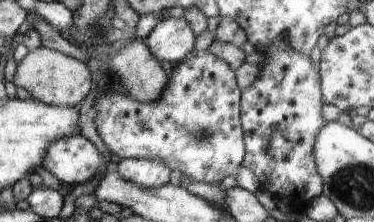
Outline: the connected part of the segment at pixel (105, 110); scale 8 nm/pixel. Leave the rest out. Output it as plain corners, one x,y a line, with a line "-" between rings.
199,51
185,62
173,65
166,87
156,101
137,101
131,96
122,96
107,89
98,90
94,105
90,110
91,119
96,124
99,136
112,153
134,159
160,159
170,171
177,170
191,180
213,184
234,174
247,156
247,142
243,142
243,129
239,122
239,98
241,90
235,82
235,74
230,64
207,51

